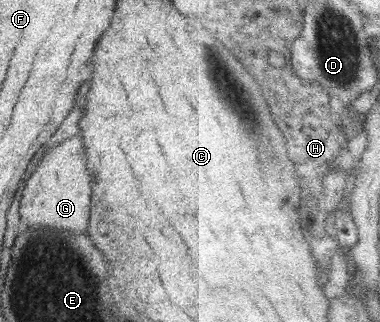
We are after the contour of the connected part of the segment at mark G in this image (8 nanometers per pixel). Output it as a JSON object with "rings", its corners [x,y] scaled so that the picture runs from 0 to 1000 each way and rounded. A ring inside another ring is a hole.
{"rings":[[[213,416],[176,429],[137,460],[116,463],[92,506],[92,528],[66,562],[55,599],[58,708],[113,705],[118,717],[171,714],[224,724],[234,699],[245,568],[232,528],[232,481]]]}

